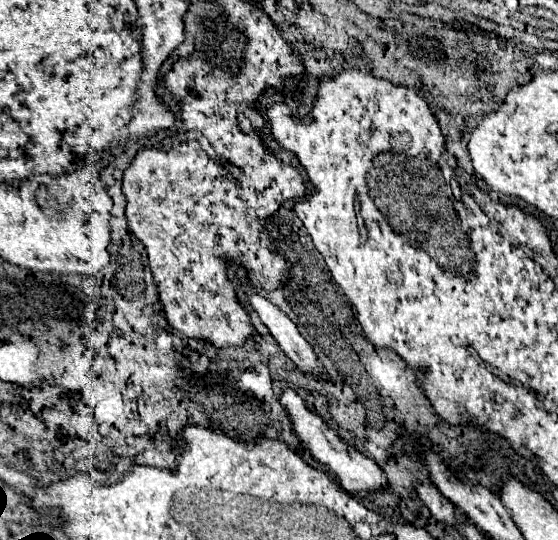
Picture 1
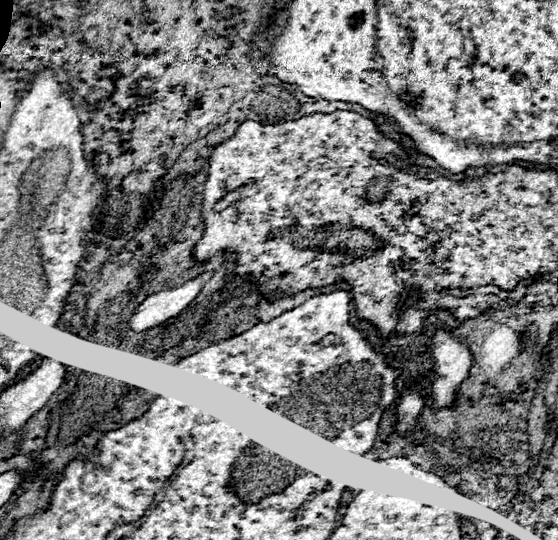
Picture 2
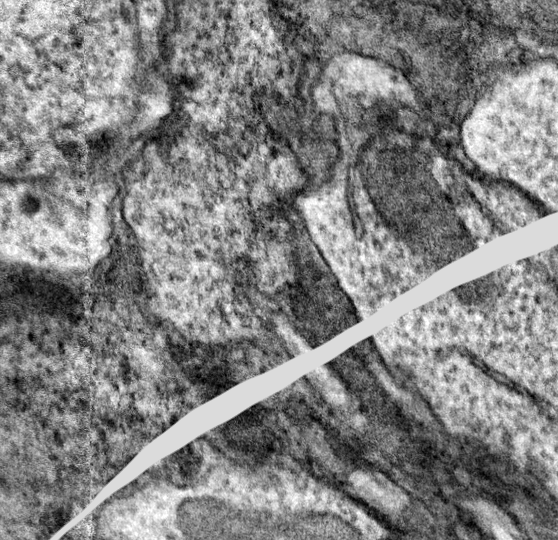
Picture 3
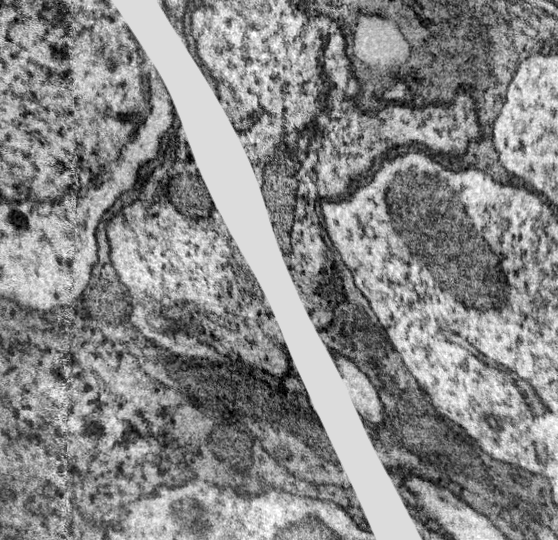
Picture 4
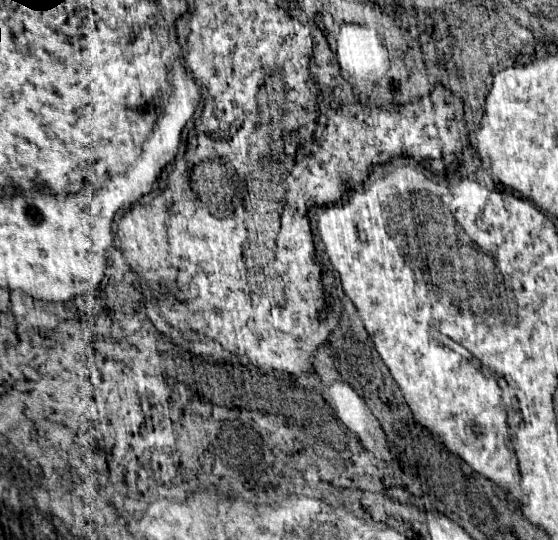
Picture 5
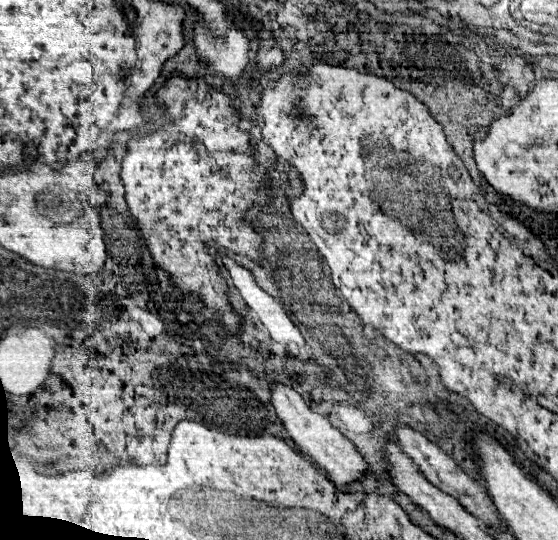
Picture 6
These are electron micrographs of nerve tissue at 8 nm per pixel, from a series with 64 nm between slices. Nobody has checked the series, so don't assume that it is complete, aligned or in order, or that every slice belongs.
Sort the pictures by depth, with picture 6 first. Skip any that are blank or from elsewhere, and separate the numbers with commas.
6, 1, 3, 2, 4, 5

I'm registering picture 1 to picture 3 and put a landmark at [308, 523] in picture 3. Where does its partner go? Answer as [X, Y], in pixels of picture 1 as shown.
[302, 513]

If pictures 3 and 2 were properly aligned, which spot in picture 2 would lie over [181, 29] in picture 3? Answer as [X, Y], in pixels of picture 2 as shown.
[517, 182]

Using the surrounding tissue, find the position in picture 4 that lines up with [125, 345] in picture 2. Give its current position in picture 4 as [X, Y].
[391, 415]

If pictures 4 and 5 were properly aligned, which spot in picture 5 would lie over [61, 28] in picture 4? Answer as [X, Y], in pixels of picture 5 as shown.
[79, 18]

